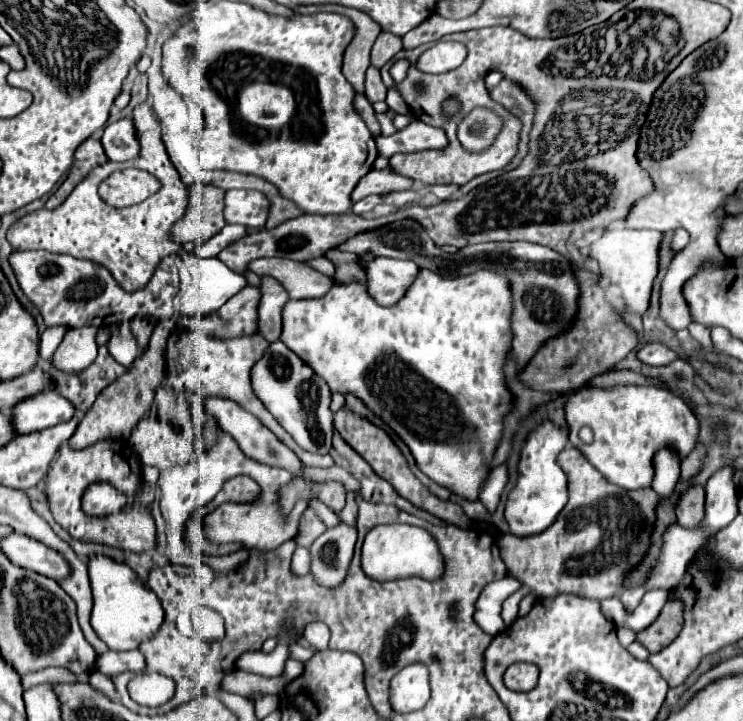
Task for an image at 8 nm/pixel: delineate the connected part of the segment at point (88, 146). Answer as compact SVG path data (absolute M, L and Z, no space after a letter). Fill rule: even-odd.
M94 136L88 138L88 140L76 150L76 154L74 154L74 164L72 164L72 168L70 168L66 180L64 180L64 182L58 186L58 190L48 198L46 208L48 208L48 210L58 208L58 206L68 198L68 194L76 188L76 184L80 184L92 168L104 164L106 160L108 160L108 156L106 156L106 152L104 152L104 148L102 148L102 142L100 142L98 138L94 138Z

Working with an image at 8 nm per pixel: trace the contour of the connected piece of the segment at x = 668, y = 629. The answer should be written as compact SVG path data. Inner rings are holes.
M670 594L668 604L662 610L660 618L648 630L638 632L638 642L642 642L652 654L660 652L662 648L666 648L680 634L682 626L684 626L682 602L678 602L674 598L674 594Z

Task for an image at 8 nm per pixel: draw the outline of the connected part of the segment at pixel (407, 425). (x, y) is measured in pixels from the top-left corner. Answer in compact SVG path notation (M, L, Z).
M420 270L416 282L410 286L410 290L404 294L404 298L390 306L390 308L382 308L378 306L372 296L364 290L364 286L360 284L352 284L352 286L334 286L330 290L330 294L326 294L324 298L314 298L314 300L290 300L284 306L284 314L282 314L282 322L284 322L284 330L280 340L292 350L296 352L312 370L316 370L316 374L320 374L332 392L354 392L368 408L372 408L410 448L412 456L416 458L418 468L432 478L434 482L438 482L440 486L448 488L451 493L455 493L468 500L477 500L479 498L480 488L484 486L488 474L490 474L490 464L494 460L494 452L502 440L502 430L504 430L504 416L512 412L514 402L512 402L512 392L506 386L504 380L504 364L506 364L506 356L512 350L512 284L506 276L490 272L490 270L478 270L470 276L464 278L440 278L438 274L432 274L430 270Z

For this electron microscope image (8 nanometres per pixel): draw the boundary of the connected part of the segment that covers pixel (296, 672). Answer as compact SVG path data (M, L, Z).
M288 659L285 664L284 672L282 675L288 679L293 680L300 676L303 671L304 671L303 662L295 659Z

